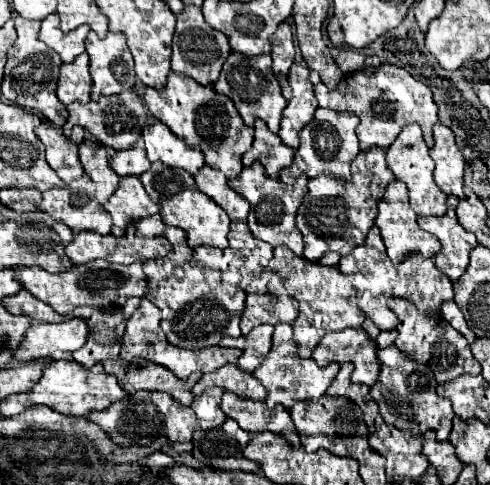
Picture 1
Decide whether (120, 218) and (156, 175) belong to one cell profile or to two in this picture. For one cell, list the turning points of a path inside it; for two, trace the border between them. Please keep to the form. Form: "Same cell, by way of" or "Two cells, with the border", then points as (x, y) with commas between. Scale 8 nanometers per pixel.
Two cells, with the border (139, 177), (146, 193), (152, 198), (152, 201), (155, 201), (160, 206), (159, 214)

